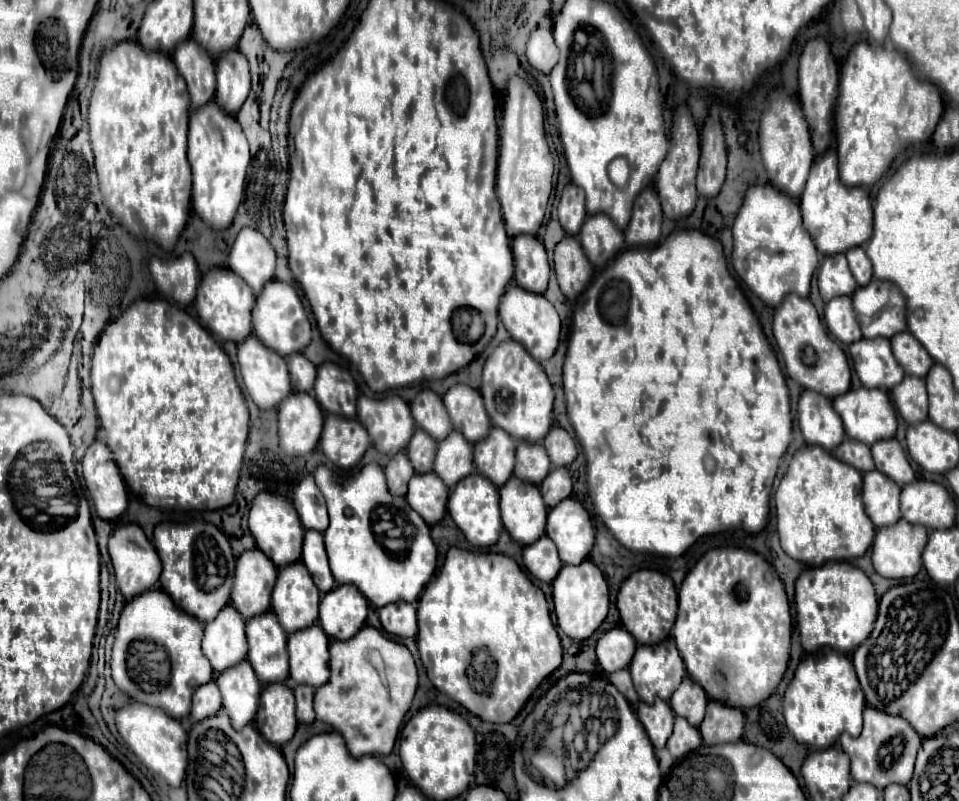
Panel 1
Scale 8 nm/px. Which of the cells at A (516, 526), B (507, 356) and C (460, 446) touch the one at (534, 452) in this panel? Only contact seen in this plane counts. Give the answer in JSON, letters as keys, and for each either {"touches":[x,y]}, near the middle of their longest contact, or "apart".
{"A":{"touches":[525,481]},"B":{"touches":[528,442]},"C":"apart"}

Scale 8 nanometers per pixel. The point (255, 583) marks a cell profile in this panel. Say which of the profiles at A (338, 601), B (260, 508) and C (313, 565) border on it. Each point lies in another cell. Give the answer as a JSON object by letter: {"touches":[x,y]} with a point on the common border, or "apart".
{"A":"apart","B":{"touches":[267,557]},"C":"apart"}

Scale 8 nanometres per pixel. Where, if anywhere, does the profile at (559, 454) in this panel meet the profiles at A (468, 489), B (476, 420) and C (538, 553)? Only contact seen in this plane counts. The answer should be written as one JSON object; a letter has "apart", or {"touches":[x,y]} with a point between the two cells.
{"A":"apart","B":"apart","C":"apart"}

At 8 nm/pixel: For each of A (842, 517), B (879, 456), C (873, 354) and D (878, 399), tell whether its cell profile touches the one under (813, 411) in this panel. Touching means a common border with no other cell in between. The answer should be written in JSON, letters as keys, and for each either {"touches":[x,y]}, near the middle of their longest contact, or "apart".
{"A":{"touches":[818,447]},"B":"apart","C":"apart","D":{"touches":[840,418]}}

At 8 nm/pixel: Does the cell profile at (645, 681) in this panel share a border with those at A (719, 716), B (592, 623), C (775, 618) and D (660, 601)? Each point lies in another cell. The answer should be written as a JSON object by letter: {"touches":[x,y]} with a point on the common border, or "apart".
{"A":"apart","B":"apart","C":{"touches":[679,654]},"D":{"touches":[653,644]}}

